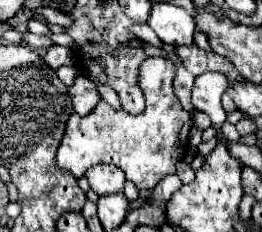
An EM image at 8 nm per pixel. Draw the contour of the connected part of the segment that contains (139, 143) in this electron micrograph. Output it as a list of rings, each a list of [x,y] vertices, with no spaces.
[[[165,57],[145,59],[141,67],[141,83],[145,91],[146,105],[145,111],[139,115],[129,115],[123,109],[117,111],[105,101],[97,103],[101,97],[95,85],[85,77],[77,77],[69,87],[75,113],[69,115],[65,135],[57,149],[57,167],[73,173],[73,177],[79,179],[93,165],[113,163],[127,175],[129,181],[135,183],[137,189],[153,189],[165,175],[175,173],[177,161],[187,151],[193,121],[189,111],[181,107],[177,95],[173,93],[173,77],[175,77],[175,65],[171,59]]]

